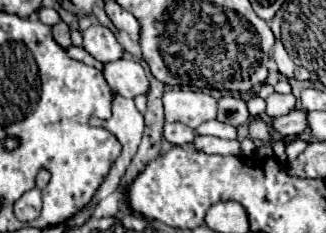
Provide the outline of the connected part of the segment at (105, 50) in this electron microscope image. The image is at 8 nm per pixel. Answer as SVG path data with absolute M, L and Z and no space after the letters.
M91 24L83 32L83 48L101 62L115 62L125 54L117 36L101 24Z

